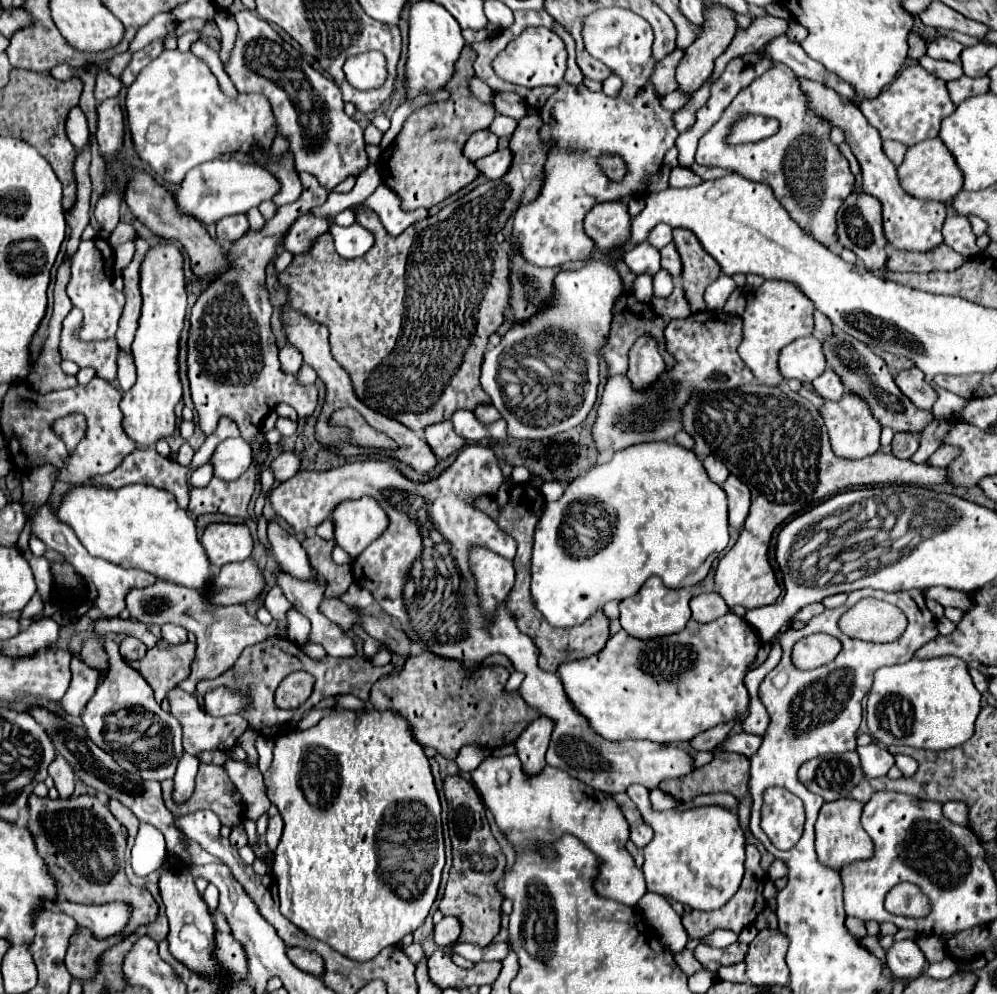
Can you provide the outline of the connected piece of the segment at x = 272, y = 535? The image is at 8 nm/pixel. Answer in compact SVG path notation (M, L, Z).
M274 518L268 520L268 540L272 544L276 560L290 576L300 580L308 580L314 576L308 564L308 556L300 546L300 542L292 534L288 534Z

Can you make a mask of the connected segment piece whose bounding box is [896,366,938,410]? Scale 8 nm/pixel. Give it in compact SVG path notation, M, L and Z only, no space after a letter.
M916 366L908 370L900 370L896 374L896 386L910 398L910 402L916 408L922 408L922 410L930 410L938 398L934 388L924 380L924 374L920 374Z

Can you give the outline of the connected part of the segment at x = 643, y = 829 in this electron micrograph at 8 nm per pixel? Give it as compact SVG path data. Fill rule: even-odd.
M632 824L630 826L630 840L638 850L642 850L652 840L652 828L648 824Z

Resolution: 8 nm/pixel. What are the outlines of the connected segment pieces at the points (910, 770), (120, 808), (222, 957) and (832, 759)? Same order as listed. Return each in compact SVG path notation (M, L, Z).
M896 754L896 766L902 770L904 776L912 776L916 772L916 762L912 760L912 756L906 756L906 754Z
M110 800L110 810L128 828L128 842L134 842L136 832L138 832L138 824L140 824L136 814L132 814L132 810L128 810L128 806L120 804L118 800Z
M216 916L216 954L218 960L228 968L232 978L246 978L246 954L240 942L236 942L230 934L230 926L224 916Z
M856 752L826 754L806 762L798 770L800 782L826 802L850 796L850 790L862 780Z

